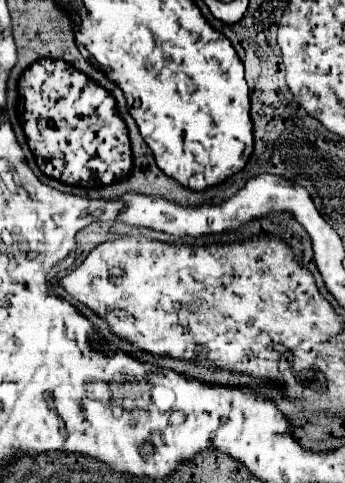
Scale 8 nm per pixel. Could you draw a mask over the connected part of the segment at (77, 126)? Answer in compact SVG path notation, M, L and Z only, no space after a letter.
M39 60L33 64L19 80L19 96L23 98L23 130L27 136L27 144L37 160L41 172L49 178L55 178L69 186L83 188L101 188L113 182L125 180L133 170L133 154L129 146L127 126L115 112L115 98L99 84L91 82L83 72L75 72L75 68L63 64L61 60Z

